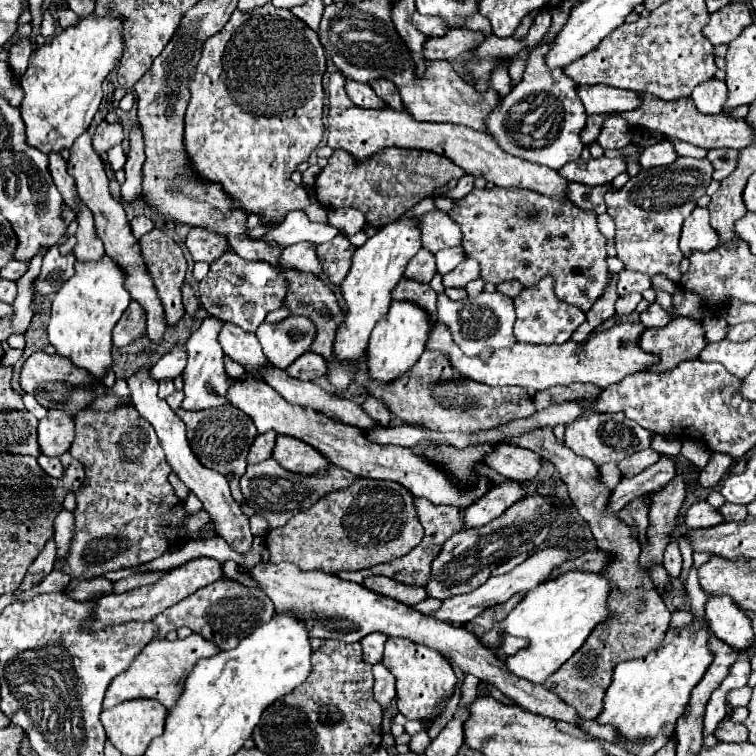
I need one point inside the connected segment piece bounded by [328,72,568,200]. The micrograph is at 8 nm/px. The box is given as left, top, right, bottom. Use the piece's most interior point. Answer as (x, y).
(362, 132)

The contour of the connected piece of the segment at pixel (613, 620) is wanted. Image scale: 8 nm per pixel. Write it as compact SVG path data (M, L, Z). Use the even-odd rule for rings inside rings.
M538 428L534 432L526 432L526 436L508 442L534 450L536 454L540 454L542 458L550 460L556 466L556 470L560 472L562 480L568 486L568 494L578 514L590 524L598 550L610 556L608 566L600 572L610 580L608 620L598 624L594 632L586 638L584 646L570 660L566 660L566 664L562 664L558 672L554 672L544 682L546 688L550 688L562 702L566 702L578 712L578 720L594 720L602 710L602 698L606 688L610 686L614 664L620 664L624 660L644 658L650 652L658 650L668 630L670 610L666 608L662 594L654 588L646 570L644 572L640 570L640 542L632 536L630 526L622 522L616 512L610 510L612 490L606 488L604 482L600 480L598 468L590 460L576 456L570 448L558 444L558 440L552 434L552 428Z

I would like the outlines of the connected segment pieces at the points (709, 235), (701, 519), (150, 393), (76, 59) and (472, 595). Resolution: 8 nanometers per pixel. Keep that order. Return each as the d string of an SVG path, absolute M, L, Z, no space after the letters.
M694 208L682 226L682 236L680 236L682 254L688 258L692 250L708 252L714 246L718 246L718 232L710 226L708 208Z
M700 500L700 502L694 502L686 514L684 514L684 524L688 528L708 528L708 526L716 526L724 522L722 520L722 514L718 510L714 510L708 502Z
M142 368L140 372L136 372L134 376L128 378L128 388L130 388L130 400L134 404L134 408L138 410L138 414L142 418L146 418L156 434L158 434L158 440L160 440L160 446L164 448L164 454L166 454L166 462L170 464L172 472L200 498L200 502L204 504L204 510L210 514L210 518L214 520L216 524L216 532L218 536L222 536L232 550L236 552L248 552L250 550L250 544L252 544L252 532L250 532L250 526L248 526L248 518L242 514L240 506L236 504L236 500L232 498L230 494L230 486L228 486L228 480L226 476L222 476L220 472L214 472L210 468L204 468L196 456L192 454L190 446L188 446L188 440L186 440L186 426L182 424L182 420L170 410L170 406L166 404L166 400L160 400L156 394L158 394L158 382L150 378L148 374L148 368Z
M96 12L80 18L74 26L64 28L52 40L36 48L30 56L30 66L22 76L24 100L22 100L22 120L26 124L26 138L28 144L50 154L52 150L60 152L62 148L70 148L74 140L90 126L94 114L98 112L102 100L102 82L114 70L116 62L124 50L124 36L122 36L122 16L108 12L106 16L98 16Z
M544 548L544 550L536 552L536 554L532 554L526 562L522 562L520 566L516 566L512 572L508 572L508 574L504 574L504 576L490 576L488 582L482 584L482 586L478 586L476 590L472 590L472 592L468 592L468 594L458 594L458 596L454 596L454 598L448 598L448 600L442 604L442 608L440 608L438 612L434 612L432 616L434 616L434 618L440 618L440 620L444 620L444 622L458 622L458 624L470 622L472 618L476 618L476 616L478 616L480 612L484 612L486 608L492 608L492 606L496 606L496 604L502 604L502 602L510 600L514 594L520 594L520 592L526 594L526 592L530 592L532 588L536 588L536 586L550 574L552 568L556 568L558 564L562 564L562 562L568 560L568 558L572 558L572 556L570 556L570 552L564 550L564 548Z

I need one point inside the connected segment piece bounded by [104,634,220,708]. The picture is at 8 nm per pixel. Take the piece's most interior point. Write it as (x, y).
(159, 671)

